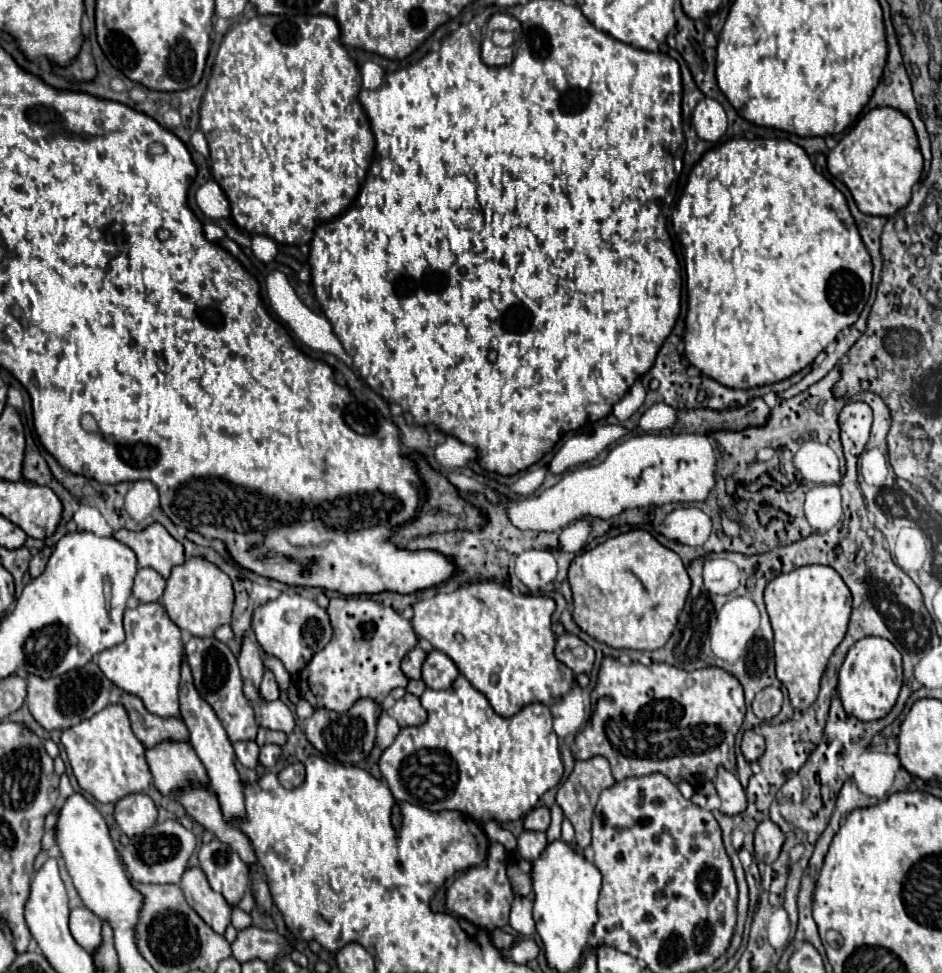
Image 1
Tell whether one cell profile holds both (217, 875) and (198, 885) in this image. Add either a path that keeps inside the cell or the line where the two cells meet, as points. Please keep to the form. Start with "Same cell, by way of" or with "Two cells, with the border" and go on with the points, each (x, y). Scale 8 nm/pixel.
Two cells, with the border (199, 867), (206, 874), (212, 890), (222, 895), (223, 899), (226, 899), (226, 902), (233, 907)

